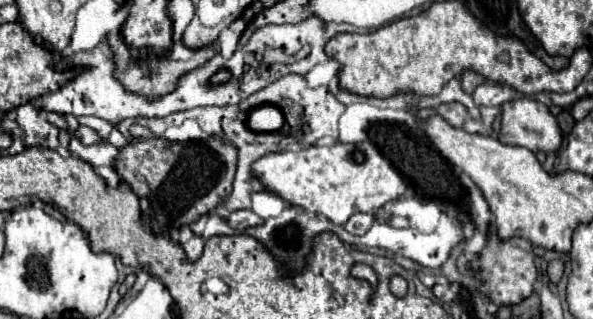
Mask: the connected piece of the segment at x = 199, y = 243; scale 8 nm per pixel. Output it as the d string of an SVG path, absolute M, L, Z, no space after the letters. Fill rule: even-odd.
M194 236L192 240L188 240L188 242L184 244L186 260L188 260L188 262L198 260L198 258L200 258L200 254L202 254L202 248L204 248L204 240L202 240L200 236Z

